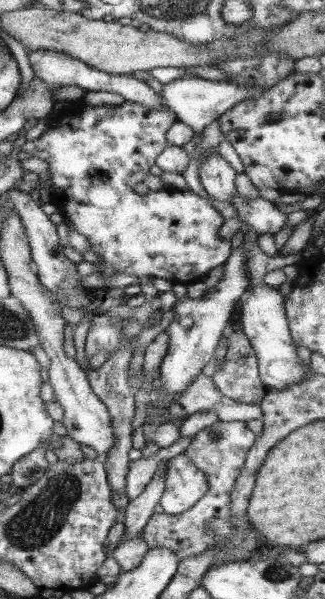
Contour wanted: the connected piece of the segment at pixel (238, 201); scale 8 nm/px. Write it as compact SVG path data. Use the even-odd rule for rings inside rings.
M236 194L229 200L236 207L238 218L248 223L258 234L275 234L286 226L288 213L285 214L276 204L266 199L245 199L242 195Z

